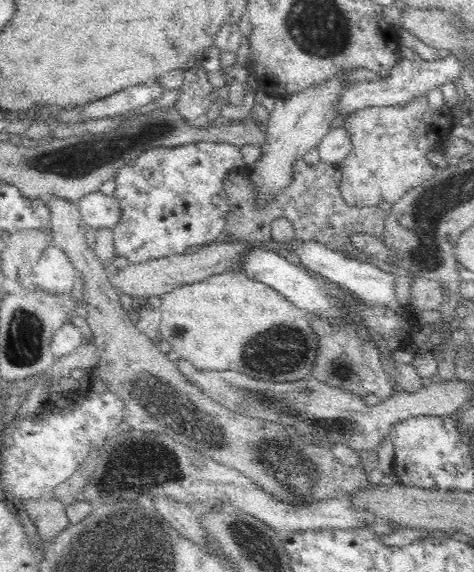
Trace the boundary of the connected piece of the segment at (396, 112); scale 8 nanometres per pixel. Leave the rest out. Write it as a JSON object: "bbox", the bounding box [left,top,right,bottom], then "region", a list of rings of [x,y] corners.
{"bbox":[338,95,454,207],"region":[[[426,95],[414,97],[405,105],[373,106],[349,113],[343,127],[353,145],[350,154],[338,164],[343,173],[339,190],[344,201],[352,207],[387,207],[408,194],[408,190],[430,180],[438,170],[427,158],[435,142],[434,128],[436,124],[453,126],[454,122],[449,108],[435,110]]]}

